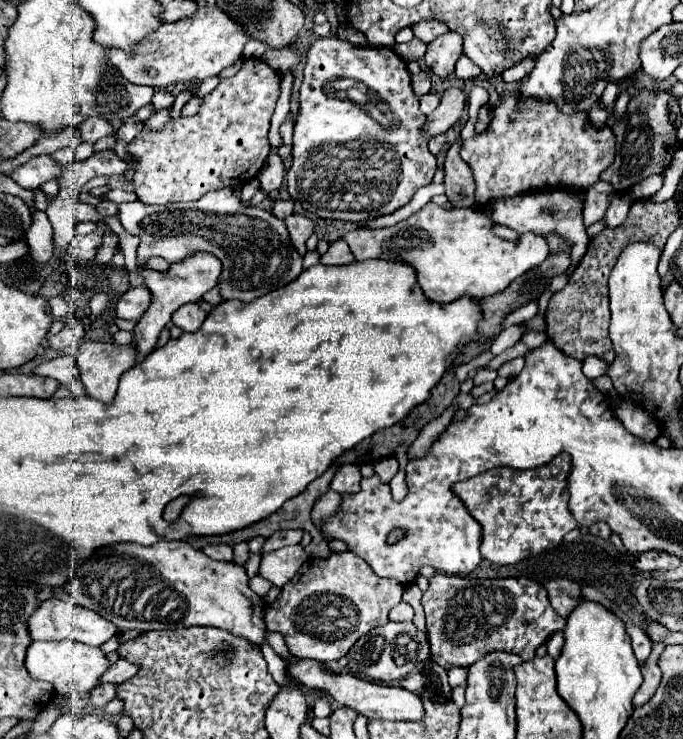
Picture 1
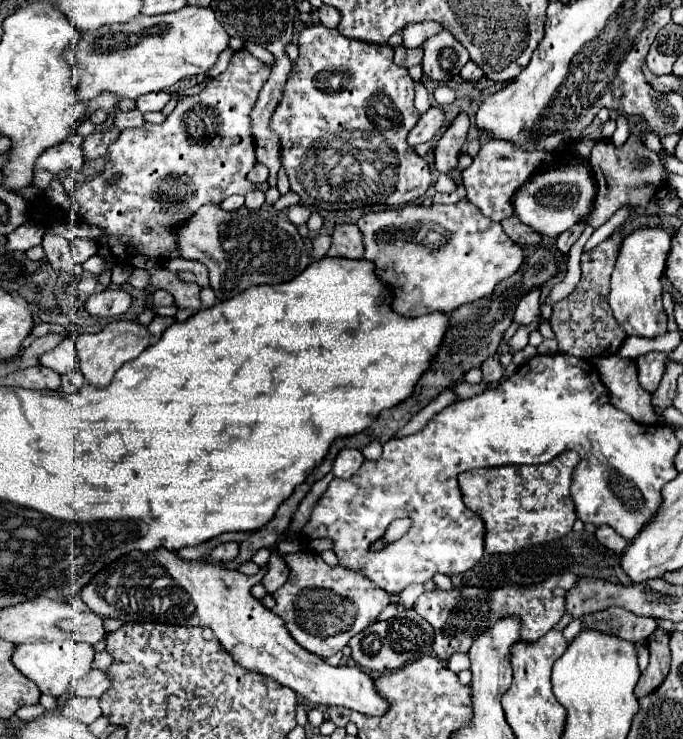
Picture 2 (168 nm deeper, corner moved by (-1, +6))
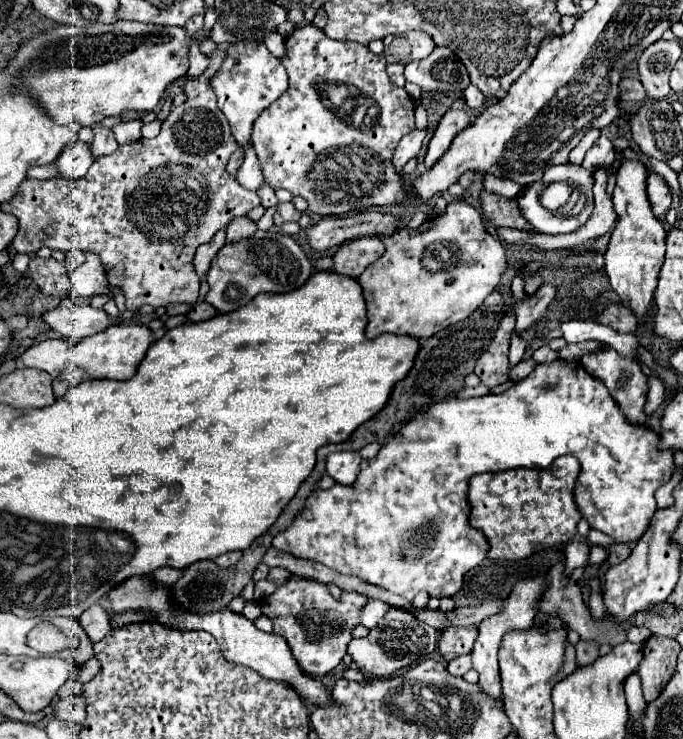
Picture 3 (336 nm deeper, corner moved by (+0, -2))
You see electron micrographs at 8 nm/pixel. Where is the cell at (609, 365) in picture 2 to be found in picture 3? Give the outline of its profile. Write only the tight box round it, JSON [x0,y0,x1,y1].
[581,348,647,424]

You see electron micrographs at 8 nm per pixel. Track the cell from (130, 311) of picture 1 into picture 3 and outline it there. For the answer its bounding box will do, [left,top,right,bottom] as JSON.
[43,306,113,344]

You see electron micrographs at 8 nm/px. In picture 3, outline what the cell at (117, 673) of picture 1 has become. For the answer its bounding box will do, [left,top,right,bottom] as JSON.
[53,696,87,722]

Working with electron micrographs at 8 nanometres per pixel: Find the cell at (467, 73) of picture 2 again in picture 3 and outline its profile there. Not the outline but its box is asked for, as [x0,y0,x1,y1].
[465,84,485,110]

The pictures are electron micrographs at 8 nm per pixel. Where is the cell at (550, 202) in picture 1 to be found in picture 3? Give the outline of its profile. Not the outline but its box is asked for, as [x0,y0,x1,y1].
[517,164,593,234]

